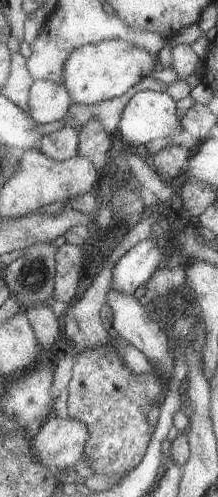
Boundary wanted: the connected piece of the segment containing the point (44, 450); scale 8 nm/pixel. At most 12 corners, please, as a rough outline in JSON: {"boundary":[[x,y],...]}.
{"boundary":[[51,417],[32,443],[40,462],[70,473],[89,428]]}

